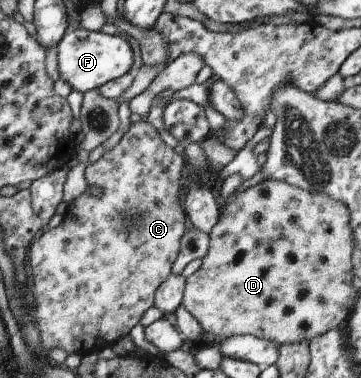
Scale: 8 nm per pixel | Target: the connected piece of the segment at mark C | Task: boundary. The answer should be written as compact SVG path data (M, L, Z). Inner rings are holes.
M138 121L132 123L127 132L121 138L113 150L105 151L101 158L94 164L89 164L86 168L86 181L89 186L99 188L99 194L89 192L81 194L76 198L70 208L66 210L64 219L54 229L49 229L41 237L30 244L28 248L27 260L29 260L29 270L31 270L31 280L33 280L33 300L36 300L36 309L31 308L31 315L38 328L41 340L41 348L51 350L62 348L68 355L73 353L87 354L99 352L105 346L111 346L116 340L127 336L148 308L155 306L156 293L163 282L167 281L172 274L172 266L180 251L180 240L185 234L185 214L179 204L181 196L181 176L183 176L183 156L177 154L175 149L171 150L157 134L157 130L148 121Z

